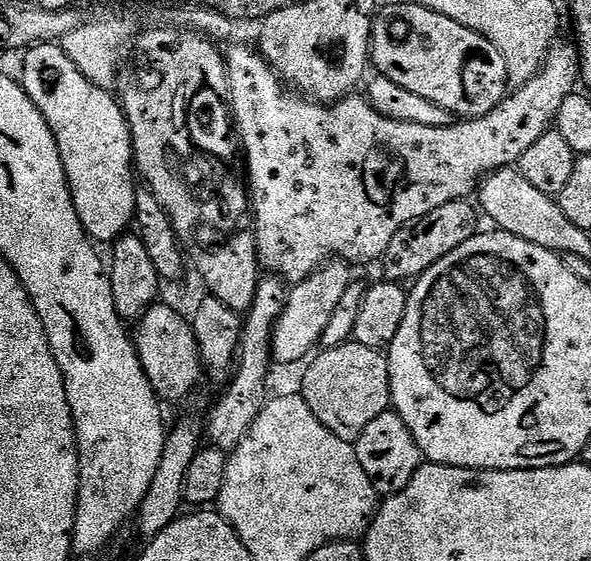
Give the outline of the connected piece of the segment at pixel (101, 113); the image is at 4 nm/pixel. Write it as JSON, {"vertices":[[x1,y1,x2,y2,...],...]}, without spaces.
{"vertices":[[32,44,23,55,21,84,55,136,57,151,67,176,67,186,71,188,73,207,81,219,83,230,92,242,114,242,126,230,123,228,126,225,128,228,132,224,135,198,135,190,133,191,131,183,131,175,133,177,131,133,120,103,108,90,99,89,85,75,81,75,79,68,58,44]]}

